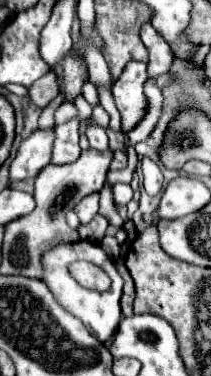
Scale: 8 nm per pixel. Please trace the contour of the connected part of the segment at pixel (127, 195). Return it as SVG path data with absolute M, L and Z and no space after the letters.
M113 184L113 200L115 204L129 204L133 198L133 190L129 184Z

